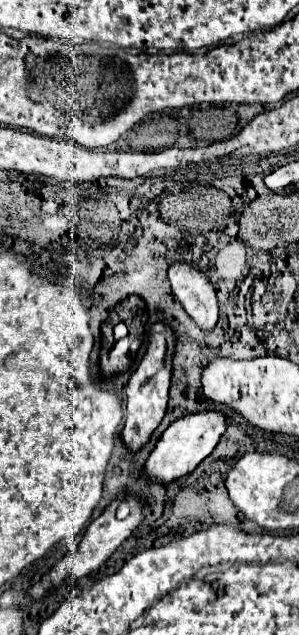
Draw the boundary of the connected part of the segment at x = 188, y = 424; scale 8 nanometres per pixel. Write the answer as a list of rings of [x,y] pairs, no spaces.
[[[199,411],[173,421],[157,441],[153,453],[149,455],[145,463],[145,473],[161,483],[169,483],[191,473],[207,455],[211,455],[225,429],[227,429],[227,415],[219,411]]]

